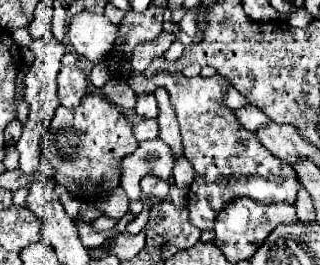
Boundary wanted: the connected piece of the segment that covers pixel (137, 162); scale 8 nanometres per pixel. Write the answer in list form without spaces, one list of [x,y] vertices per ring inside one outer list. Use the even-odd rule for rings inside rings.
[[[148,140],[140,142],[136,152],[126,156],[122,160],[122,178],[120,178],[120,188],[126,192],[128,200],[140,200],[140,180],[146,174],[154,174],[162,180],[172,178],[172,166],[174,166],[174,156],[172,150],[160,140]]]

